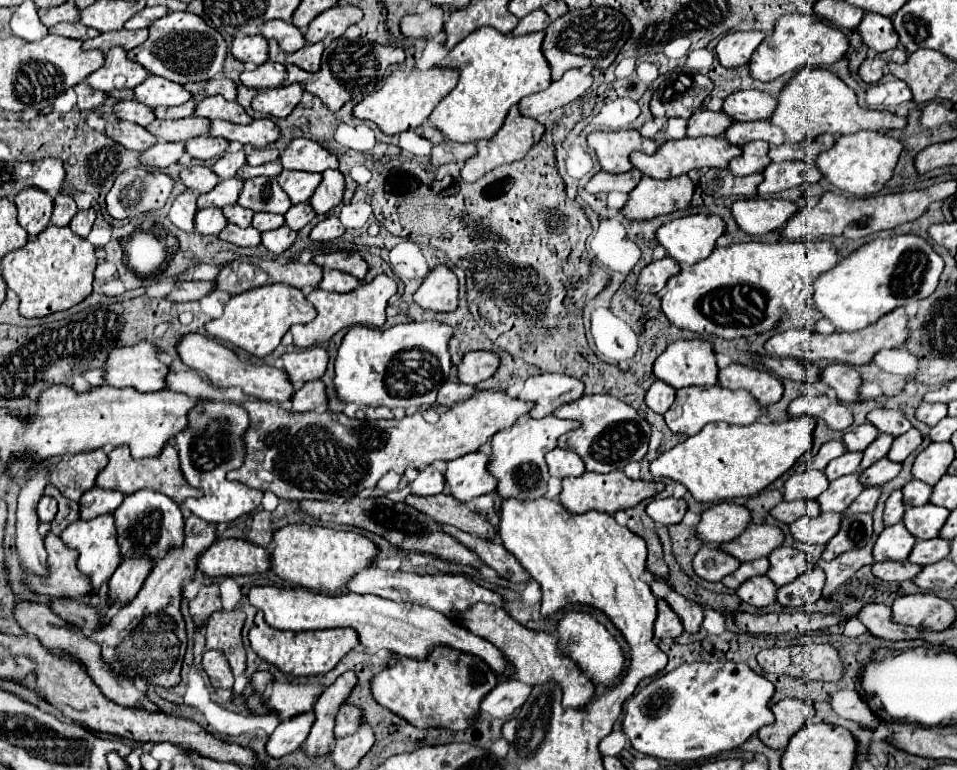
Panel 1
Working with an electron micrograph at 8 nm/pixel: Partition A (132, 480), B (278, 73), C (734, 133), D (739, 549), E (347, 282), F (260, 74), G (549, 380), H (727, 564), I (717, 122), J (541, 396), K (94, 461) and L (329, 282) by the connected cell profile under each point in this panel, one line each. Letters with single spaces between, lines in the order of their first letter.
A
B F
C
D
E L
G J
H
I
K

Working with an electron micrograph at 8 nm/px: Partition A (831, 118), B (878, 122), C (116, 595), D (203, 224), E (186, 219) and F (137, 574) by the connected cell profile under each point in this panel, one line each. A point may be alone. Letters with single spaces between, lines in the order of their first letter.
A B
C F
D
E

